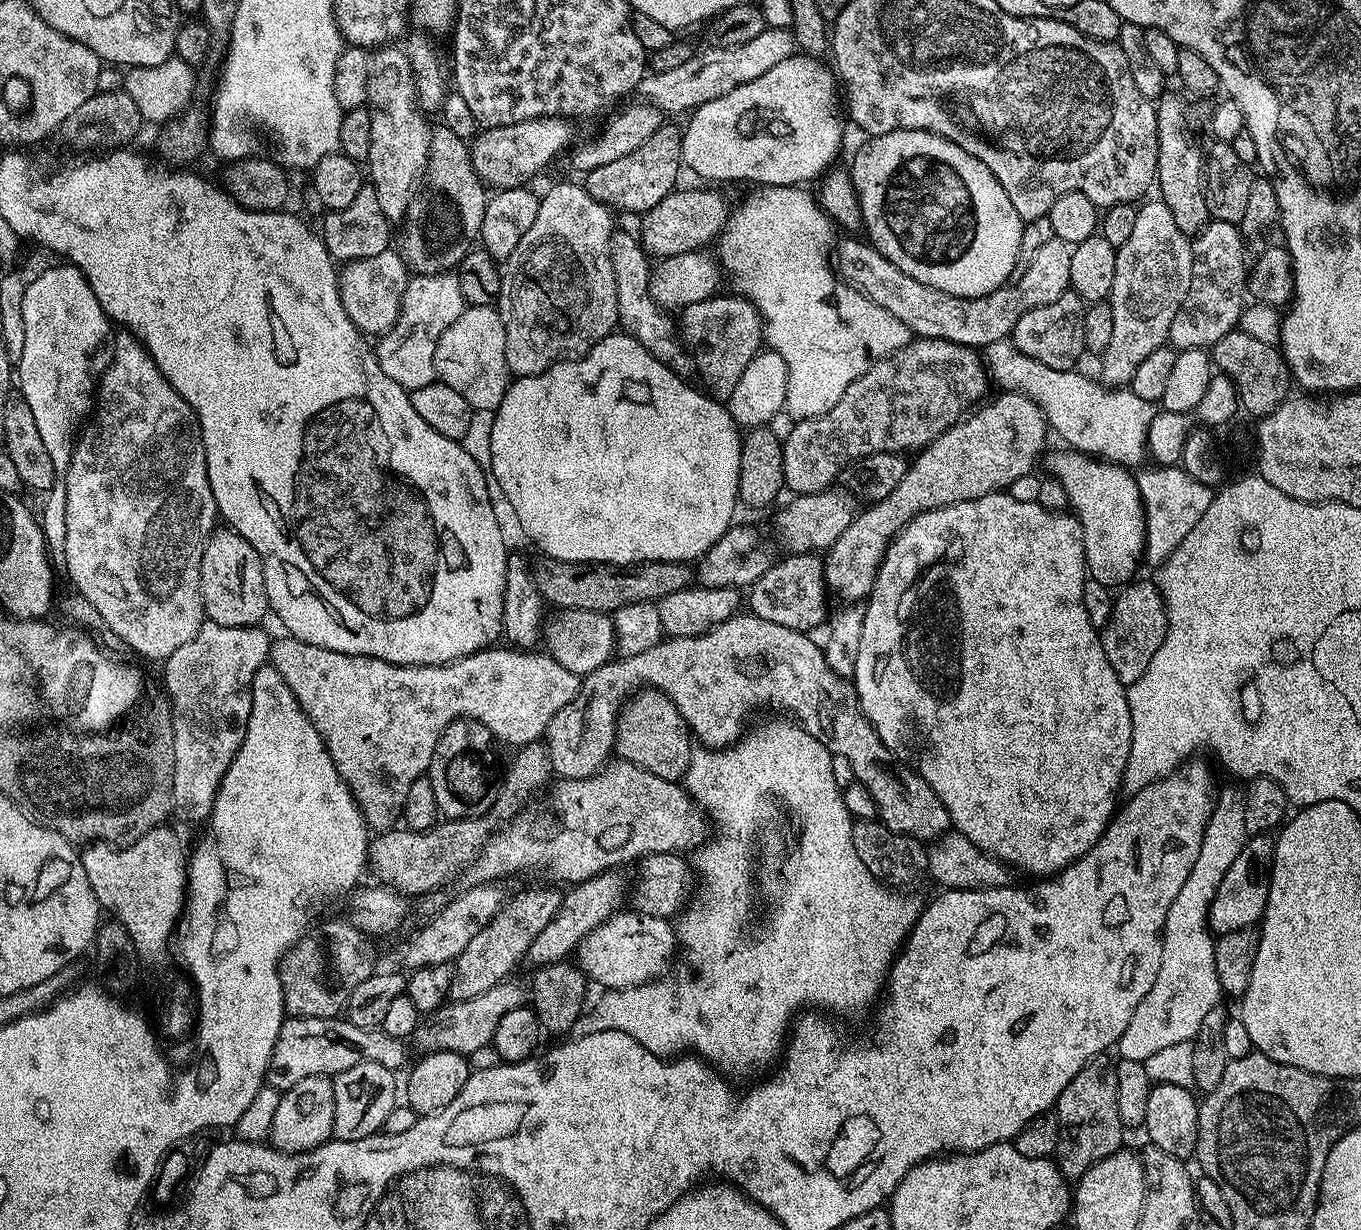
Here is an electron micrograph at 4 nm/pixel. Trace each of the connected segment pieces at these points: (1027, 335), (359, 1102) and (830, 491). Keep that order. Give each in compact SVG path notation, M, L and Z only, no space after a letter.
M1071 290L1063 292L1054 298L1054 302L1022 314L1012 331L1011 342L1018 350L1022 350L1022 354L1042 362L1042 366L1071 372L1077 367L1076 359L1086 352L1082 338L1085 307L1086 301L1078 293Z
M362 1062L331 1077L334 1092L334 1122L332 1136L337 1140L361 1140L377 1135L383 1129L390 1110L398 1103L393 1069L378 1066L378 1062Z
M829 486L822 492L811 492L805 496L799 494L791 497L792 501L776 516L776 532L782 543L792 554L816 554L832 547L834 542L854 522L858 511L855 491L847 487Z

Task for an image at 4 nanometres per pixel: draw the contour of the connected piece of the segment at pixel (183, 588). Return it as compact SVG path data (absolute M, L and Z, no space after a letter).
M120 334L115 337L112 345L112 361L108 369L104 371L104 375L100 378L100 383L94 397L94 411L91 413L90 419L83 425L82 431L77 435L76 443L72 446L72 457L70 458L70 466L62 474L62 484L64 480L64 488L62 494L66 498L66 562L64 568L68 576L72 579L72 584L79 595L86 598L86 602L90 602L90 606L94 606L94 610L98 610L98 614L104 620L104 628L107 631L112 631L118 639L124 644L129 644L134 651L140 656L149 656L152 660L163 662L168 659L170 654L174 654L174 650L178 650L178 646L183 646L184 643L190 642L190 638L194 638L194 634L198 634L198 630L206 622L204 614L204 603L200 597L200 563L202 562L202 554L204 553L204 544L212 535L218 524L218 513L216 503L214 502L214 494L210 490L210 478L206 470L206 454L202 446L202 438L200 437L200 424L196 421L196 415L192 412L192 408L182 399L179 394L166 382L163 375L158 370L158 366L152 360L152 355L148 353L148 349L131 334Z

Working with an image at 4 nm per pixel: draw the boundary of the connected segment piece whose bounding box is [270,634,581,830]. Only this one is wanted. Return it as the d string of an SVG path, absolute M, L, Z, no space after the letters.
M287 634L281 635L281 637L281 640L273 639L270 644L271 667L276 668L278 674L282 674L282 678L286 678L286 686L290 686L298 706L304 711L306 718L310 718L314 730L318 730L318 734L338 770L338 774L346 782L346 786L352 792L352 797L356 799L356 804L360 808L361 814L364 815L365 824L372 830L391 829L395 825L392 823L401 819L404 803L406 802L406 794L410 794L410 786L414 786L417 778L427 773L432 761L432 755L436 749L436 743L442 738L446 726L450 726L455 720L461 718L477 720L482 722L482 726L486 726L486 730L490 730L492 737L499 743L501 740L504 744L516 744L515 746L534 744L547 733L554 714L558 714L558 710L562 710L562 706L566 706L571 702L580 689L581 677L570 674L570 670L566 670L566 666L558 666L558 662L554 662L554 658L549 656L547 651L544 650L536 652L537 650L515 650L510 646L503 646L504 648L500 648L501 646L489 646L480 652L464 656L461 660L453 660L451 664L418 666L417 664L391 664L373 656L342 654L334 650L326 650L322 646L310 646L306 642Z

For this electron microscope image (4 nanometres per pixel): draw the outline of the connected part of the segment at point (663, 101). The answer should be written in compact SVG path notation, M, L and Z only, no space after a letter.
M765 28L762 34L758 34L758 38L753 38L743 46L705 47L703 51L697 51L690 58L690 62L682 62L682 66L645 75L636 87L635 95L641 96L645 105L657 108L665 114L688 114L693 108L706 102L714 102L714 98L722 98L722 94L730 94L734 86L746 86L746 82L754 82L754 78L759 78L766 74L766 70L778 66L778 62L786 62L786 58L790 58L797 51L797 46L789 29Z

